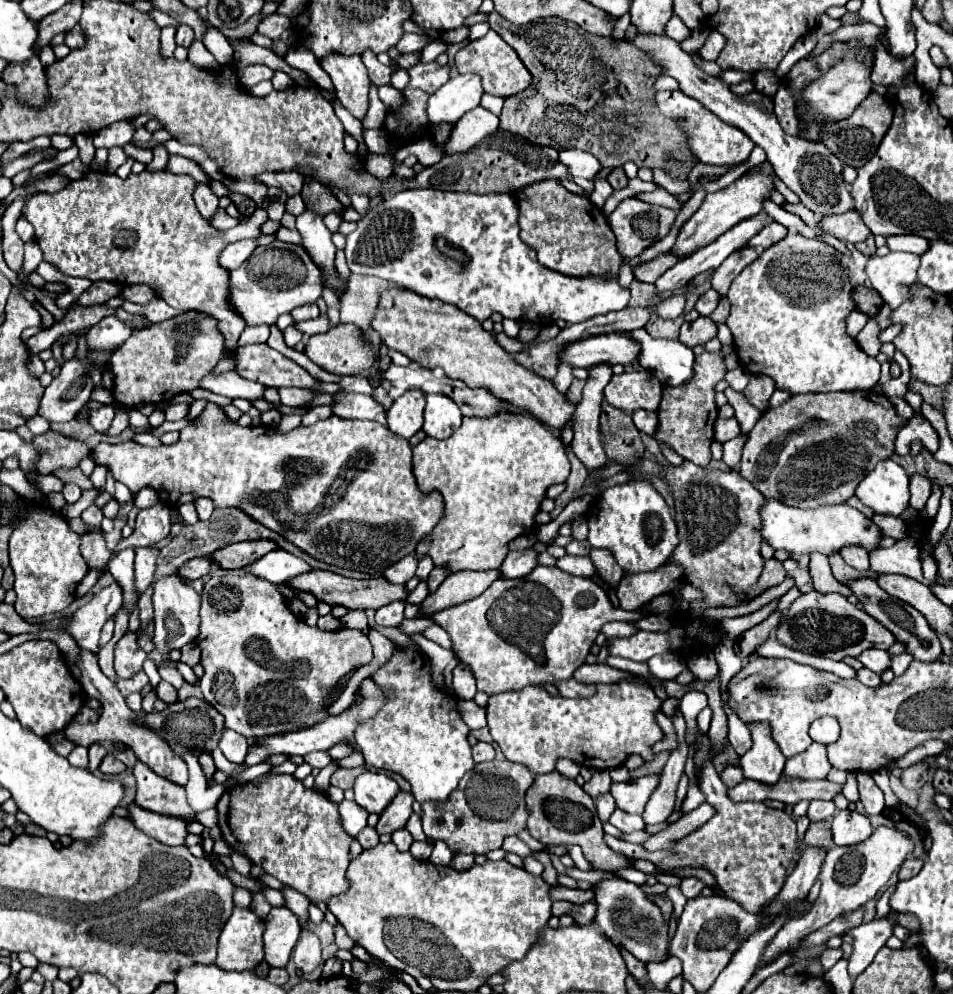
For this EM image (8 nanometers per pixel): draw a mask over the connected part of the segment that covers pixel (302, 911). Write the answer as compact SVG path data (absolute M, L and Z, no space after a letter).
M284 889L282 891L284 893L284 897L286 897L286 907L294 913L294 915L298 915L298 919L302 921L302 923L306 923L308 921L308 913L306 913L306 909L308 909L308 899L302 895L302 893L298 893L296 889Z

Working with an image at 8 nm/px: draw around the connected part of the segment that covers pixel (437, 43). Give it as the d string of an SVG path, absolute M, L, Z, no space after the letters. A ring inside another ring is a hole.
M440 39L434 40L426 48L423 48L420 62L429 63L430 61L434 61L440 54L447 50L447 47L448 44L444 41Z

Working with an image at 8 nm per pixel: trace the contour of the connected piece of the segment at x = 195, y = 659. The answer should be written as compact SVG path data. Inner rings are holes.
M193 643L193 648L189 648L188 646L186 646L181 649L181 652L181 662L189 665L192 668L197 665L197 663L199 663L201 650L195 643Z

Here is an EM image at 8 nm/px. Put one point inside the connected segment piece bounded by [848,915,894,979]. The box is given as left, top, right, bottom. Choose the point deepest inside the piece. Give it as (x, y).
(869, 937)

